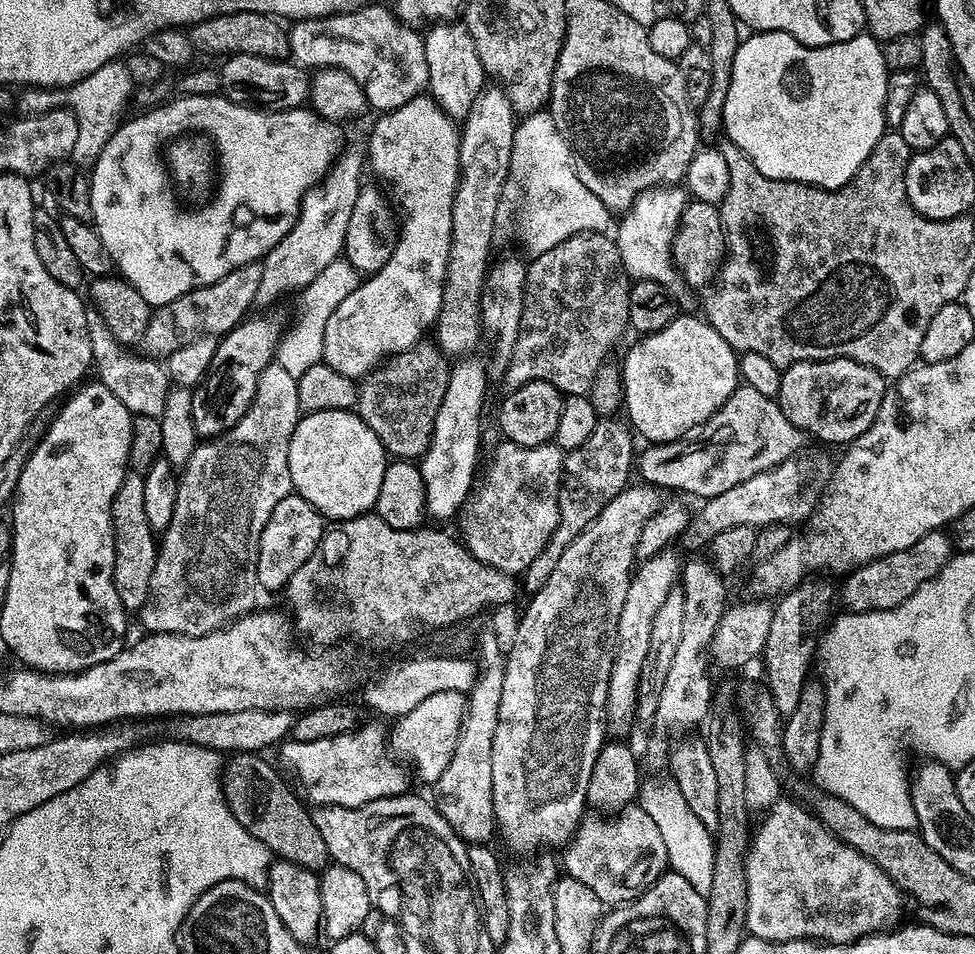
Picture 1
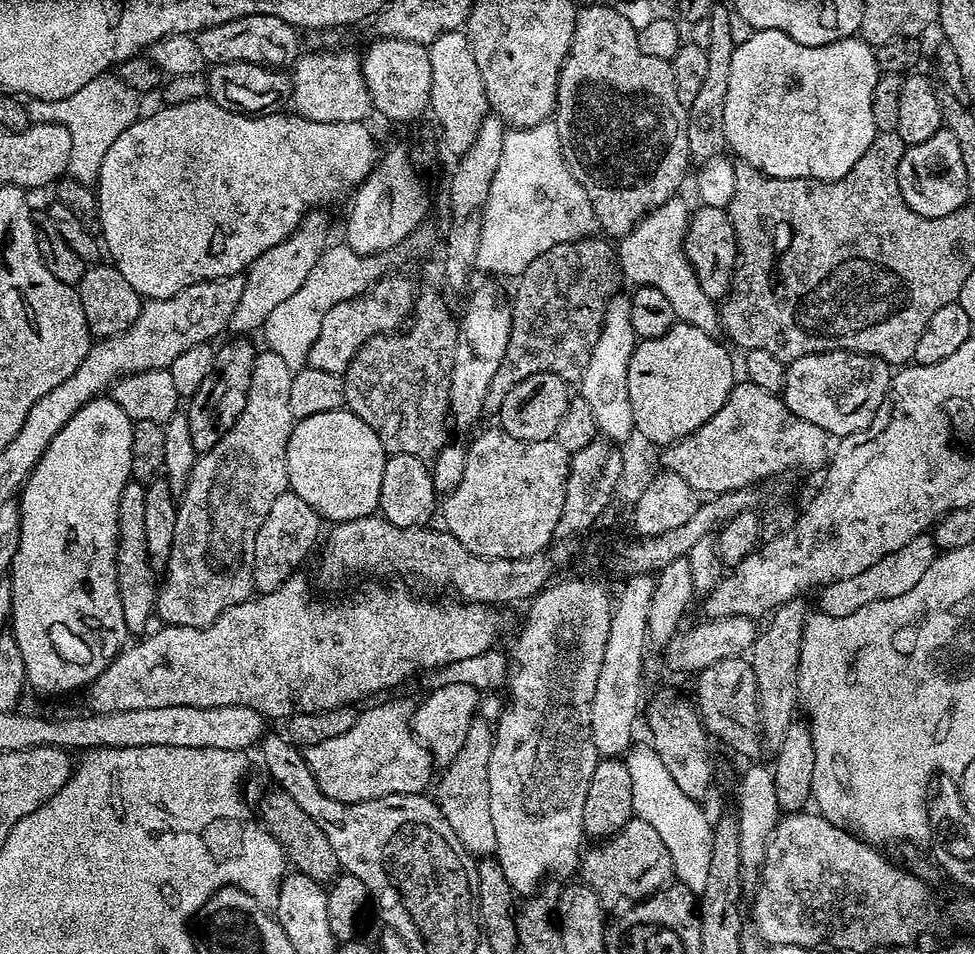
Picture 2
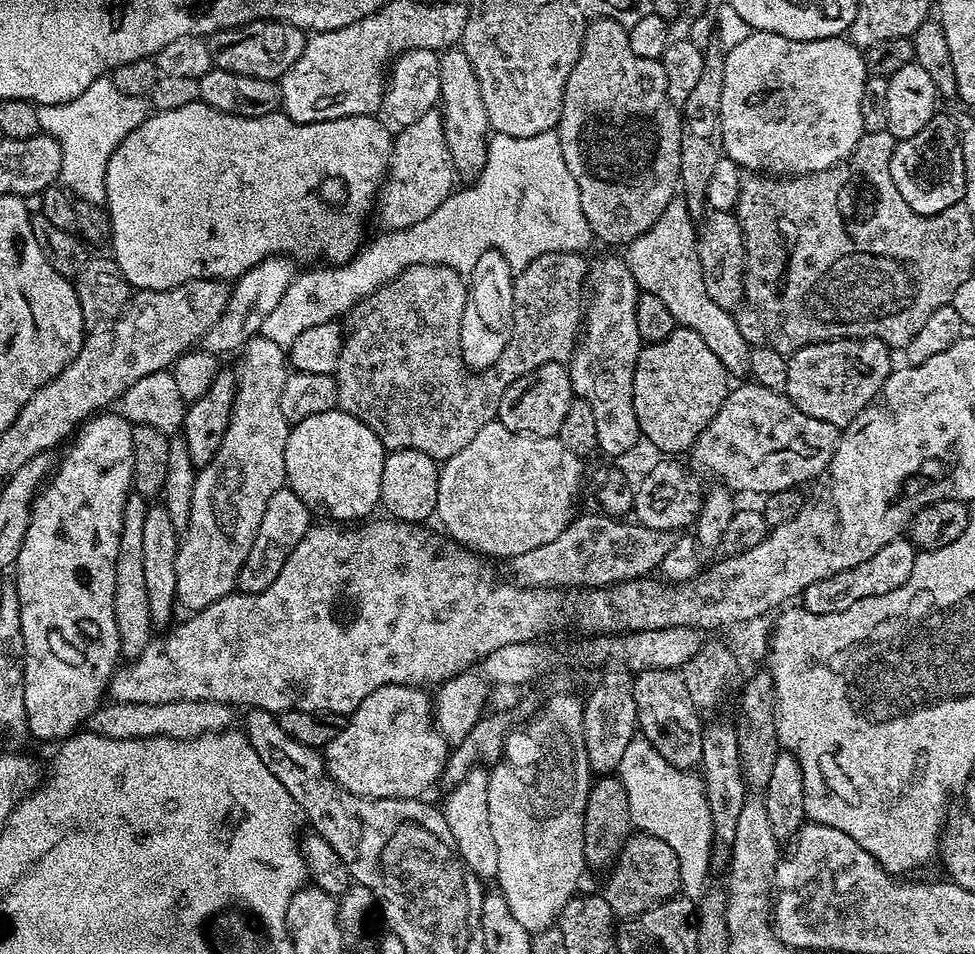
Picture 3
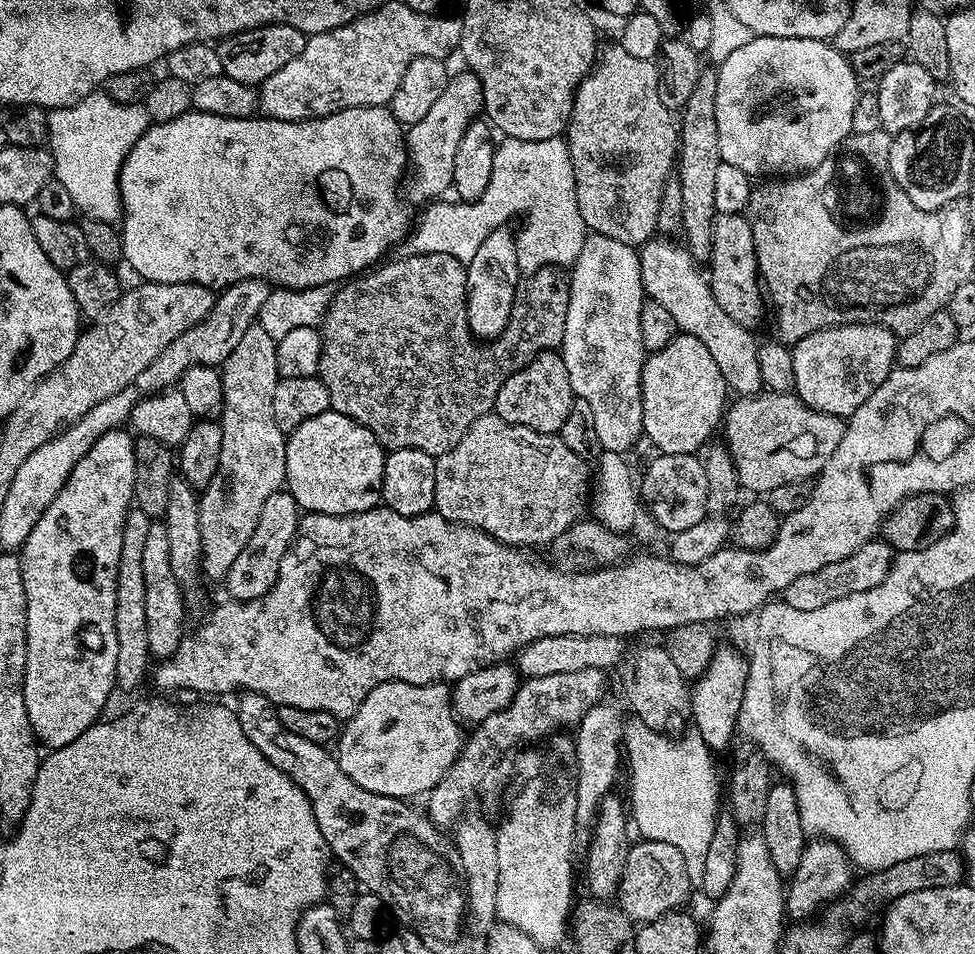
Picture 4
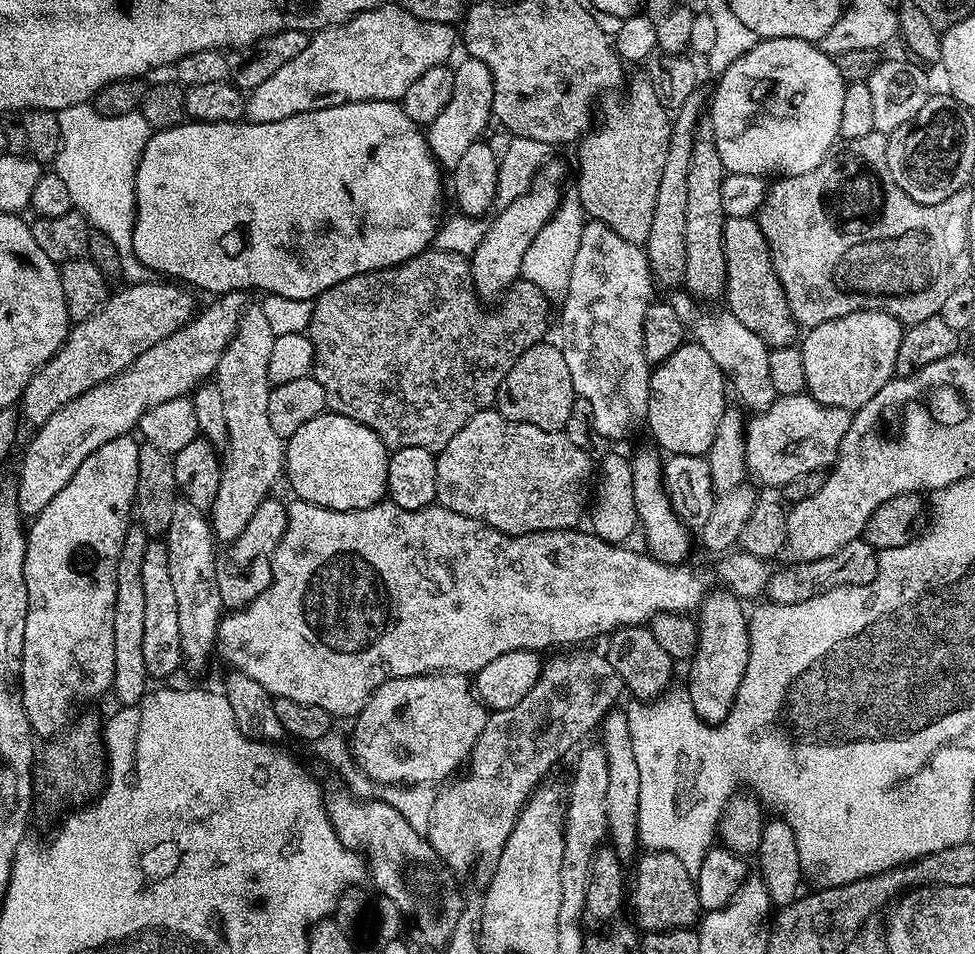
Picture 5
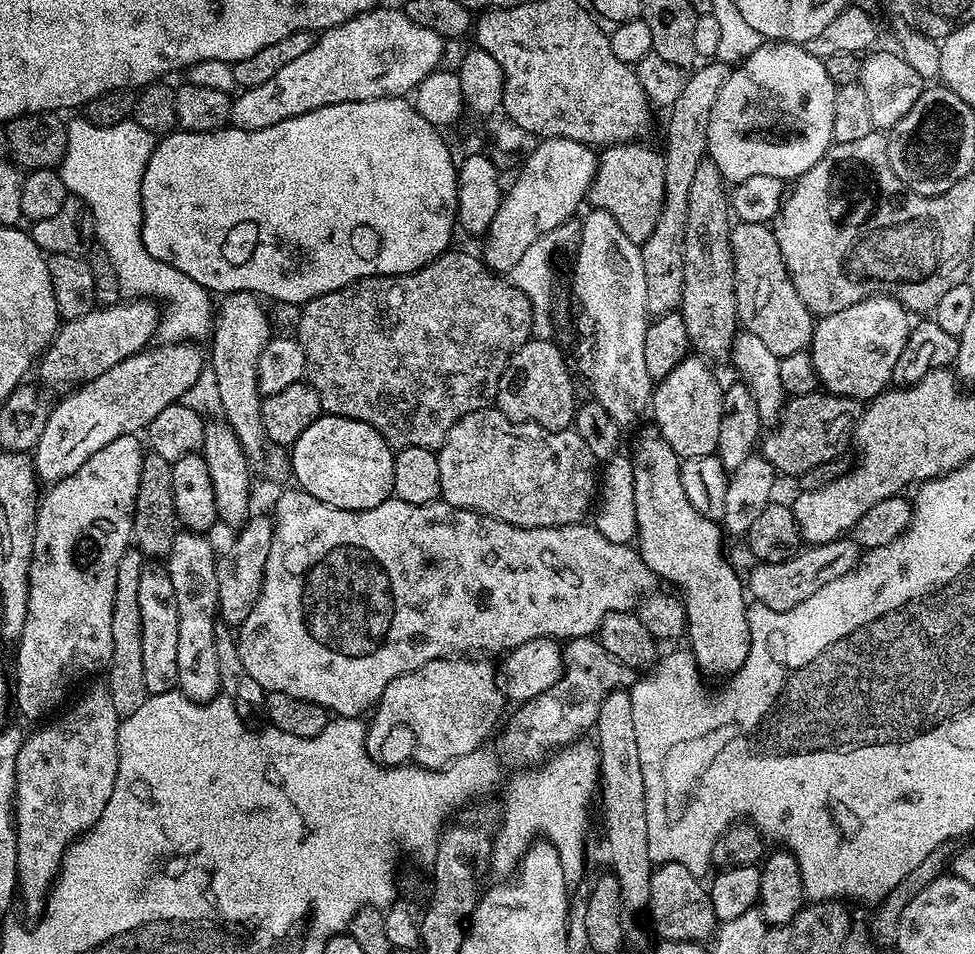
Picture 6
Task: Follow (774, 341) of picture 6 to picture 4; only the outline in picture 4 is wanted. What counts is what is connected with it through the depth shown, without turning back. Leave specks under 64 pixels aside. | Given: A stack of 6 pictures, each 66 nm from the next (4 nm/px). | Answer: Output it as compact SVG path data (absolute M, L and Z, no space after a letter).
M717 214L712 231L712 249L706 262L706 277L713 296L734 321L742 326L755 329L755 324L766 316L766 296L762 291L760 271L756 269L754 234L750 230L747 215Z

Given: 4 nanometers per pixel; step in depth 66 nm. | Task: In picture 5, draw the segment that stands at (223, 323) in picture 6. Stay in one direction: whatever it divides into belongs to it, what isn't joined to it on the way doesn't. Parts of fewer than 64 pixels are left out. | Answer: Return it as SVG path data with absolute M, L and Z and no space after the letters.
M259 306L245 307L242 318L236 327L234 338L230 346L222 354L214 373L214 382L222 393L222 407L226 414L226 430L228 431L228 442L226 451L222 456L222 467L220 470L220 485L218 486L218 498L214 498L210 509L210 523L213 533L220 542L231 542L246 530L246 522L254 515L254 510L264 500L269 499L272 487L276 479L281 479L285 471L284 449L285 441L278 434L274 434L270 427L270 394L273 385L268 375L270 374L270 358L272 351L276 348L276 335L270 330L266 314L262 314Z

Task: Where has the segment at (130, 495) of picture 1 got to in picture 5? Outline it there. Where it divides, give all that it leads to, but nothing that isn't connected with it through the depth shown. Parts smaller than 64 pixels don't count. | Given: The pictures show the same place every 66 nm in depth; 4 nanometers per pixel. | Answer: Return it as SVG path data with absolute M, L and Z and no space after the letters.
M129 527L122 542L122 554L118 554L114 598L114 678L110 692L111 695L116 695L115 703L120 706L137 704L150 688L150 677L142 655L144 615L146 615L146 601L142 587L142 554L146 554L149 539L149 534L144 528Z

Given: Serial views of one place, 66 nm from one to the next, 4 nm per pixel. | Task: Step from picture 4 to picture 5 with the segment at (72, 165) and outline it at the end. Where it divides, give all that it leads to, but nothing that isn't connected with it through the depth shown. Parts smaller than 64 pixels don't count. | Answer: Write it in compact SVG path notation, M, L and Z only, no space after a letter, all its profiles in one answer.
M91 103L63 108L58 114L60 149L54 171L70 190L73 209L87 218L95 231L106 234L120 255L120 270L128 282L145 279L146 269L132 255L132 231L136 221L136 171L142 150L153 129L141 111L107 116Z

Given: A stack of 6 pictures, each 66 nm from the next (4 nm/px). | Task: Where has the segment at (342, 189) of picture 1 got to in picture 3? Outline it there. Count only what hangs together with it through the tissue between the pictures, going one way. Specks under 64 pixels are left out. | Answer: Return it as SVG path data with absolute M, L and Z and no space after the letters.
M285 255L271 256L258 262L258 266L246 270L246 274L238 277L231 285L232 293L222 318L218 318L218 322L214 322L214 326L210 326L210 330L206 330L202 341L203 351L213 354L221 354L220 352L236 354L249 340L261 335L266 318L278 306L282 294L286 294L286 286L290 286L290 282L295 280L298 275L298 268L295 266L297 267Z

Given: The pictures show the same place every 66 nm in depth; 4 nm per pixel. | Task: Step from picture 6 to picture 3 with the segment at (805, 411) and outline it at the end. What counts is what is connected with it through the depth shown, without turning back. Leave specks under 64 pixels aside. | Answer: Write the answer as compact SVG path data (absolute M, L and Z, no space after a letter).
M755 382L747 383L729 391L718 414L714 414L710 426L706 426L706 430L702 430L702 434L696 439L690 452L690 456L696 459L695 467L701 473L709 472L710 475L717 476L721 485L731 488L736 494L767 494L787 488L800 488L807 480L808 483L815 481L834 454L838 429L830 422L822 422L822 418L810 418L810 414L802 414L802 410L798 410L798 406L794 406L794 402L790 402L785 393L766 390L766 386Z

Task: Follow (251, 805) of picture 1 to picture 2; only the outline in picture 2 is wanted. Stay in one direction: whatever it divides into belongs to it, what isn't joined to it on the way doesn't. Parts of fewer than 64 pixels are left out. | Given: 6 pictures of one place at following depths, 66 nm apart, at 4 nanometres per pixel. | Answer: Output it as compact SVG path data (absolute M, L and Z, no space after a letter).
M273 789L260 804L258 814L265 828L279 841L285 850L285 857L294 865L293 869L314 878L320 884L327 885L341 873L338 856L330 844L330 840L319 829L318 824L296 802L294 798L280 789Z

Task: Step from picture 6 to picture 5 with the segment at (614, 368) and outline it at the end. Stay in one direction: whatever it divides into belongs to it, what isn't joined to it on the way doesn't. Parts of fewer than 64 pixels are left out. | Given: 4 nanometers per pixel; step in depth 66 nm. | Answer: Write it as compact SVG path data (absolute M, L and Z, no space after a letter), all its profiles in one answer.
M589 219L585 223L582 230L582 242L578 242L578 255L574 258L574 270L570 270L568 296L562 301L561 308L564 309L560 312L560 340L558 339L558 346L566 358L566 366L570 369L570 378L574 378L574 390L577 397L590 402L590 410L594 410L594 426L598 430L598 434L602 434L609 442L626 439L639 424L641 427L648 418L648 403L652 391L650 390L650 365L646 354L642 350L642 326L646 318L646 310L654 300L652 284L654 285L652 268L648 264L647 251L641 245L631 244L622 238L618 238L618 234L614 234L614 230L610 230L610 226L606 226L597 220Z

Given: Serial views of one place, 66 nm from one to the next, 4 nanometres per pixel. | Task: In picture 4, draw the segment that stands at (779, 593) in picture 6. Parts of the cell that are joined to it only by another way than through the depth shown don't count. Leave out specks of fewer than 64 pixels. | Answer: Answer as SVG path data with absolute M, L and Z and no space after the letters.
M882 538L866 542L850 554L850 558L842 558L842 562L830 562L830 566L822 566L822 570L814 570L814 574L802 574L786 586L782 594L783 603L794 606L794 610L818 610L818 606L826 606L826 602L838 602L838 598L846 598L850 594L858 594L866 590L874 590L886 578L892 568L894 549Z

